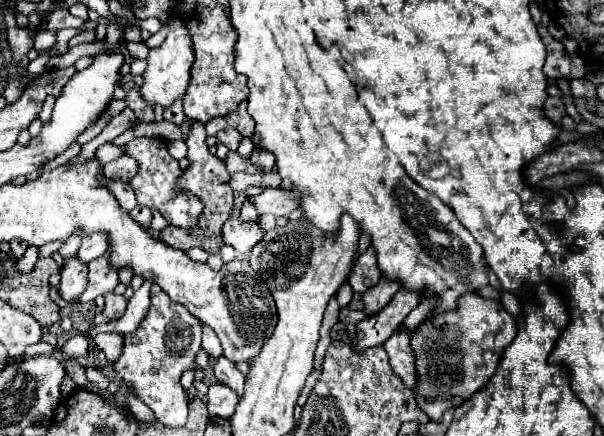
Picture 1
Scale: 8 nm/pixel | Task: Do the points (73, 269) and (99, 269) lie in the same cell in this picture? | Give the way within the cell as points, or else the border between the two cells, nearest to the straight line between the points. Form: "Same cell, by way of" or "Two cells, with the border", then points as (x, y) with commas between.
Two cells, with the border (79, 303), (80, 296), (82, 296), (87, 286), (89, 272), (87, 265)

